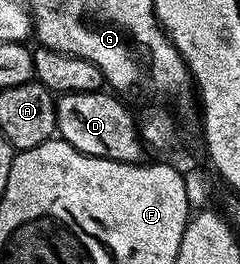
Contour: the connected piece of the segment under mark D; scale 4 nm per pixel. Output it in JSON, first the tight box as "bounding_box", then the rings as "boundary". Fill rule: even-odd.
{"bounding_box":[56,89,146,163],"boundary":[[[104,89],[94,93],[59,96],[56,99],[56,130],[59,138],[87,155],[113,159],[119,163],[141,162],[143,155],[140,154],[146,151],[146,147],[140,137],[138,119],[128,112],[123,101],[123,98]]]}

